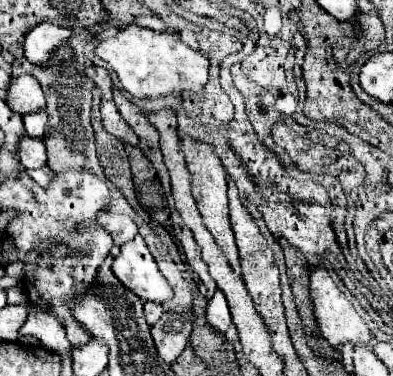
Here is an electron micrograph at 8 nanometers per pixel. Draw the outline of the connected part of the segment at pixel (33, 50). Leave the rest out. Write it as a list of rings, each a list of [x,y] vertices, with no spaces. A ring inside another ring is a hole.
[[[40,23],[36,25],[28,35],[26,35],[26,43],[24,43],[24,57],[30,63],[42,65],[50,59],[50,55],[66,41],[70,39],[72,29],[64,29],[58,25],[50,25],[50,23]]]

